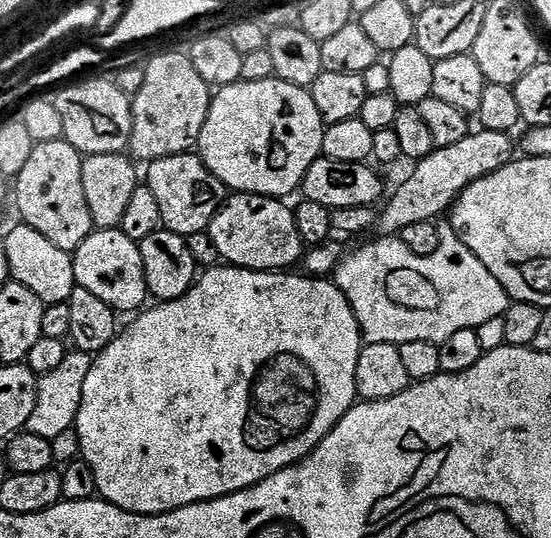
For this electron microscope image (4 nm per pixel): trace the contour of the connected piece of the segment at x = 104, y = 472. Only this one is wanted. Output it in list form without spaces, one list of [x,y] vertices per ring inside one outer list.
[[[230,265],[208,267],[198,276],[198,278],[196,278],[193,286],[189,288],[180,299],[174,299],[168,303],[156,302],[154,305],[151,305],[155,307],[148,306],[146,310],[136,314],[134,318],[132,318],[136,319],[133,320],[124,331],[122,328],[122,330],[116,334],[114,341],[112,341],[106,349],[94,356],[91,368],[89,369],[89,377],[85,377],[85,393],[81,393],[81,409],[77,413],[77,421],[75,422],[74,429],[77,433],[77,437],[80,439],[79,454],[82,462],[87,463],[89,469],[93,469],[93,477],[97,477],[98,498],[104,499],[106,503],[117,505],[129,513],[137,513],[138,515],[160,515],[166,511],[181,509],[185,505],[205,503],[208,499],[220,499],[226,495],[244,491],[247,487],[257,485],[262,479],[269,478],[273,473],[277,473],[281,469],[285,469],[289,465],[301,461],[334,427],[337,426],[337,424],[339,424],[341,417],[345,417],[345,413],[355,406],[357,402],[357,396],[355,394],[357,357],[359,356],[359,351],[365,346],[365,340],[360,332],[357,317],[353,313],[349,301],[341,293],[341,289],[330,278],[308,277],[303,273],[300,273],[300,275],[291,274],[295,273],[284,273],[281,271],[250,271],[244,267],[232,267]]]

